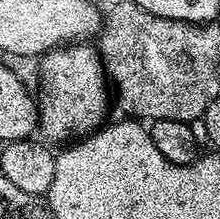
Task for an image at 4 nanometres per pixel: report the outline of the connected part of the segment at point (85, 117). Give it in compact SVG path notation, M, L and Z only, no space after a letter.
M70 42L45 53L40 57L39 64L39 132L46 141L73 142L96 132L106 123L105 111L109 104L111 108L111 88L107 83L101 53L92 43Z

